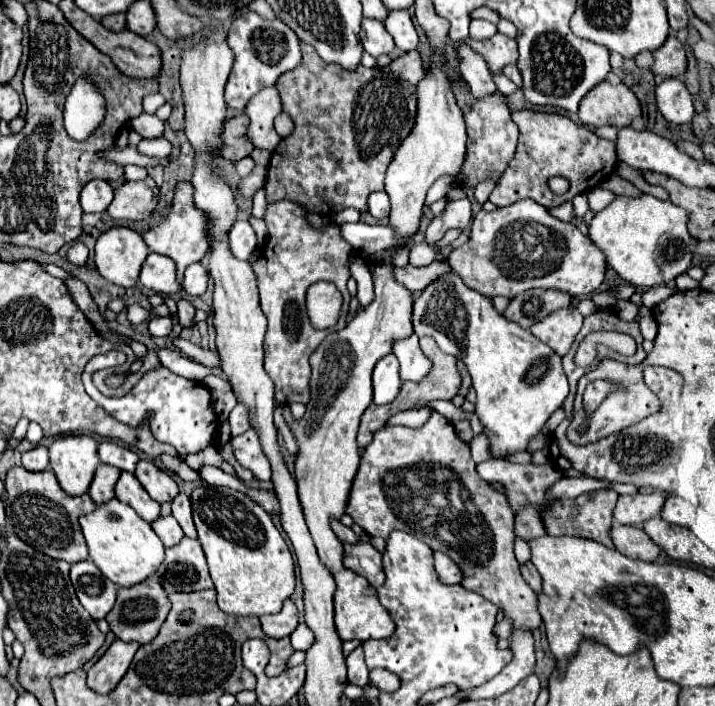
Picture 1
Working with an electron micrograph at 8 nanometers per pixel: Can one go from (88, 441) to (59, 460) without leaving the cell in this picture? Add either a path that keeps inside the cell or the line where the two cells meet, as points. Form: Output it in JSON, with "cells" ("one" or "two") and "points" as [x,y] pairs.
{"cells":"one","points":[[75,454]]}

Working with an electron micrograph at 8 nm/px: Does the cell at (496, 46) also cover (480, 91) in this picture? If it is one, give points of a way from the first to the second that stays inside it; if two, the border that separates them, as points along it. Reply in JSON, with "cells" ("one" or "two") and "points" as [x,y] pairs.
{"cells":"two","points":[[459,61],[461,60],[459,57],[461,45],[469,46],[476,54],[484,58],[490,74],[493,75]]}

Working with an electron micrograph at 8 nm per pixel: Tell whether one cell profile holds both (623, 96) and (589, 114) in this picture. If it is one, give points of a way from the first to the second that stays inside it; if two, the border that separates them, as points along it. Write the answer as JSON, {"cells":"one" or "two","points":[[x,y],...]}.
{"cells":"one","points":[[621,106]]}

